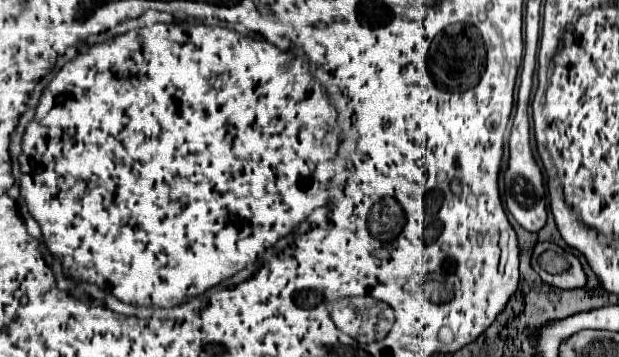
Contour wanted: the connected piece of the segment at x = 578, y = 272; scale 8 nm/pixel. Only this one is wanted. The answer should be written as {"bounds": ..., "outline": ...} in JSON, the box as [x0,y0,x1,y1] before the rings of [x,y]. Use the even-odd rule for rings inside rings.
{"bounds":[533,242,587,290],"outline":[[[551,242],[535,246],[533,268],[551,286],[569,290],[587,286],[587,274],[581,260],[573,252]]]}

